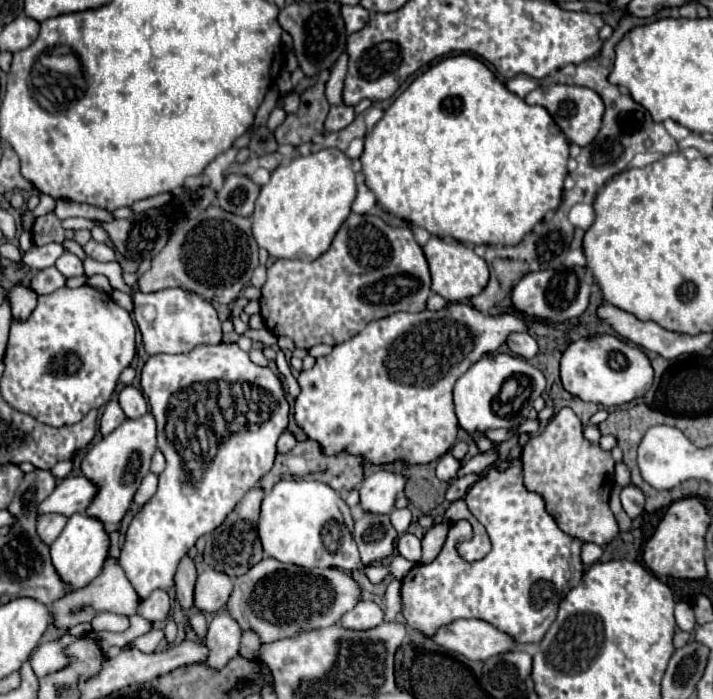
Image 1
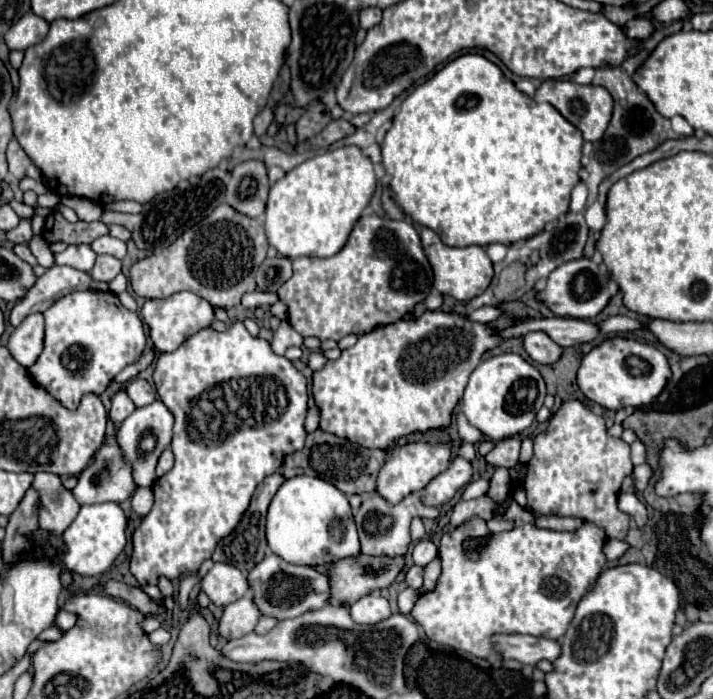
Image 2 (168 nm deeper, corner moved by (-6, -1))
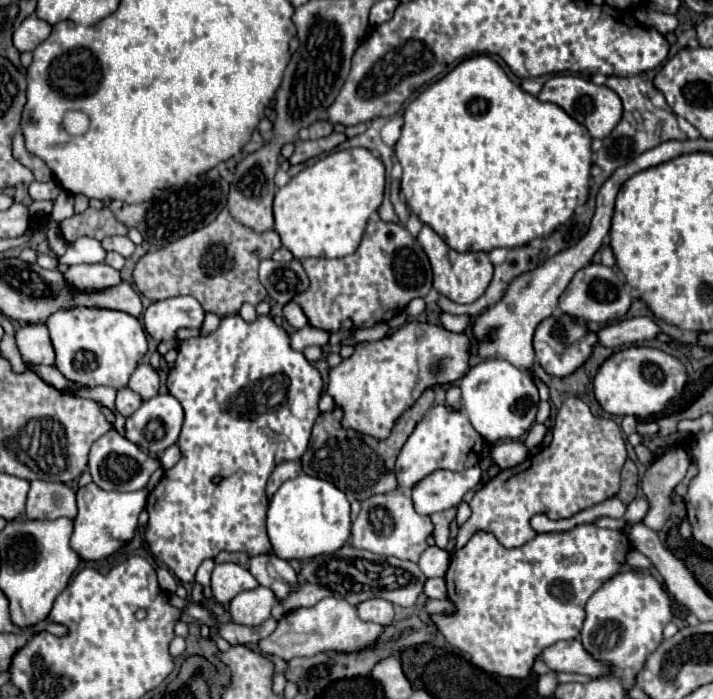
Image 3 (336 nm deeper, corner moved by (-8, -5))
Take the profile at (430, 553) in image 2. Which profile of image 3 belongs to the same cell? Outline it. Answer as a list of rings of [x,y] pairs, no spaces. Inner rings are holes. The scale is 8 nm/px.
[[[434,545],[428,547],[426,553],[422,553],[418,565],[426,577],[444,577],[450,565],[450,555]]]

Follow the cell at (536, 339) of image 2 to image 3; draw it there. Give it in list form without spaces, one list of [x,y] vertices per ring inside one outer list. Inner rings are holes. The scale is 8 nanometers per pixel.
[[[556,311],[554,315],[546,317],[536,327],[536,333],[534,333],[536,359],[540,361],[544,371],[554,377],[566,377],[566,375],[574,373],[578,367],[582,367],[588,361],[588,357],[592,355],[592,349],[596,343],[598,343],[598,333],[588,329],[586,321],[576,319],[562,311]]]

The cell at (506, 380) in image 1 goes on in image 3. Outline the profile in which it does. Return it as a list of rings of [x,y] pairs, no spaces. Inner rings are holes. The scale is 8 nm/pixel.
[[[488,359],[470,367],[470,371],[460,379],[462,403],[464,411],[472,427],[486,437],[488,443],[500,439],[522,439],[536,419],[536,409],[540,403],[538,389],[526,373],[514,367],[510,361],[504,359]]]

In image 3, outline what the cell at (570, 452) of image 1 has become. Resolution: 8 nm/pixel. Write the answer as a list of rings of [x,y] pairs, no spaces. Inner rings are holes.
[[[570,397],[562,401],[552,433],[554,439],[546,449],[526,457],[512,469],[500,471],[476,491],[470,501],[472,517],[456,537],[458,549],[462,549],[478,531],[492,533],[506,549],[522,547],[536,537],[536,531],[530,527],[530,519],[536,513],[544,513],[554,521],[568,519],[618,493],[620,469],[628,451],[622,431],[614,421],[598,419],[582,399]]]

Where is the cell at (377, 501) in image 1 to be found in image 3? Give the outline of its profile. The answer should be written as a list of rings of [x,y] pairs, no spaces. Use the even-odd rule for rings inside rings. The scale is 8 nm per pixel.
[[[434,405],[430,407],[424,417],[414,427],[412,435],[404,443],[400,455],[398,455],[398,485],[404,489],[412,489],[422,477],[430,475],[436,469],[448,469],[448,471],[464,471],[468,467],[474,467],[480,461],[480,453],[484,447],[484,437],[474,431],[464,411],[448,407],[448,405]]]

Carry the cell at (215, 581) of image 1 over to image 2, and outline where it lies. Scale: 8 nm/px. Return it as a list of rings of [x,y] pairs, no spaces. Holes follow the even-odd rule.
[[[214,563],[214,567],[202,579],[202,591],[218,607],[226,607],[248,593],[246,575],[232,565]]]

